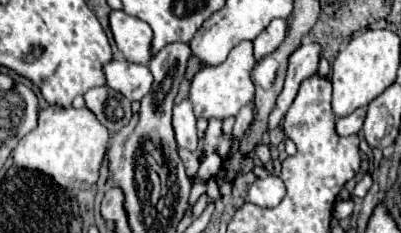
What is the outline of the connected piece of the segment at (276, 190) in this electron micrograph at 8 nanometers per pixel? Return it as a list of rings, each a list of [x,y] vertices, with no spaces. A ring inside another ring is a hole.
[[[266,176],[258,178],[250,190],[248,190],[248,202],[260,206],[260,208],[274,208],[282,202],[286,194],[284,182],[278,176]]]

